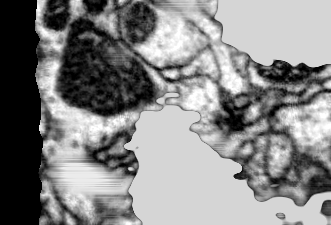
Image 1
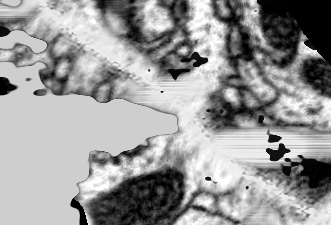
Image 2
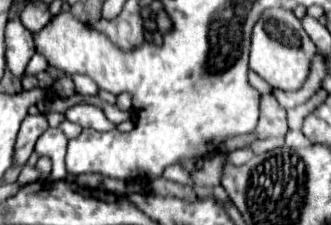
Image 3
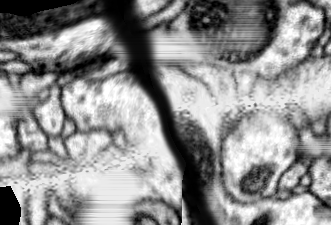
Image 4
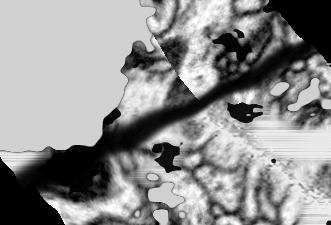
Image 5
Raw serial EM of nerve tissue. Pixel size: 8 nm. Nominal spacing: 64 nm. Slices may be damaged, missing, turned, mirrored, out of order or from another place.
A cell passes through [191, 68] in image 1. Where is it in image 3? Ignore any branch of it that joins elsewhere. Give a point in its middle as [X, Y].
[272, 125]

